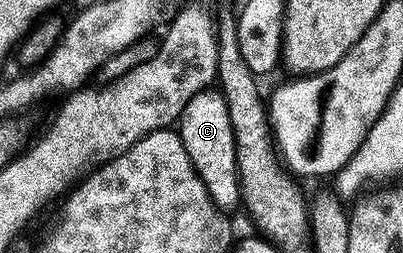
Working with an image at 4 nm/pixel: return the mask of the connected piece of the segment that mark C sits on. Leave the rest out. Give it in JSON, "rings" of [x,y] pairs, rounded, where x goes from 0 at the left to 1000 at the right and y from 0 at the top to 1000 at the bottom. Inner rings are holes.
{"rings":[[[531,352],[486,375],[449,458],[444,526],[491,696],[543,830],[571,838],[568,830],[588,814],[593,822],[600,802],[600,759],[586,545],[556,375]]]}

